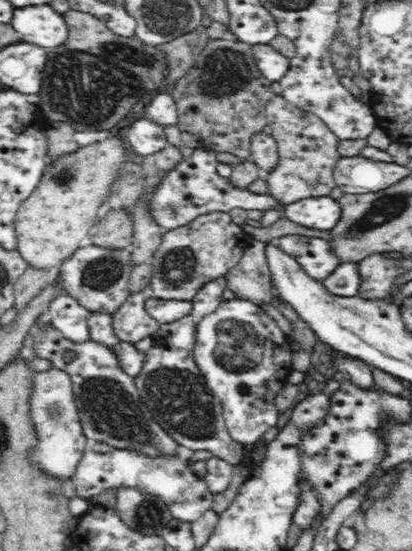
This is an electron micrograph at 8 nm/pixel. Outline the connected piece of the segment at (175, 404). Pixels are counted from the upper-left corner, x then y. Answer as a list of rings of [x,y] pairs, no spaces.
[[[225,275],[222,278],[212,279],[205,283],[195,297],[190,301],[190,313],[182,319],[172,323],[159,324],[158,331],[132,343],[138,351],[144,353],[144,363],[140,373],[134,376],[135,386],[138,394],[144,400],[144,403],[151,410],[152,417],[160,426],[169,433],[170,436],[180,445],[180,448],[187,448],[193,451],[209,451],[213,457],[222,459],[230,464],[240,464],[244,460],[248,447],[237,443],[229,435],[228,429],[223,418],[223,409],[220,400],[211,392],[206,383],[206,379],[200,373],[196,365],[193,349],[195,346],[196,327],[202,321],[202,318],[216,311],[220,302],[223,300],[223,291],[227,288]]]

